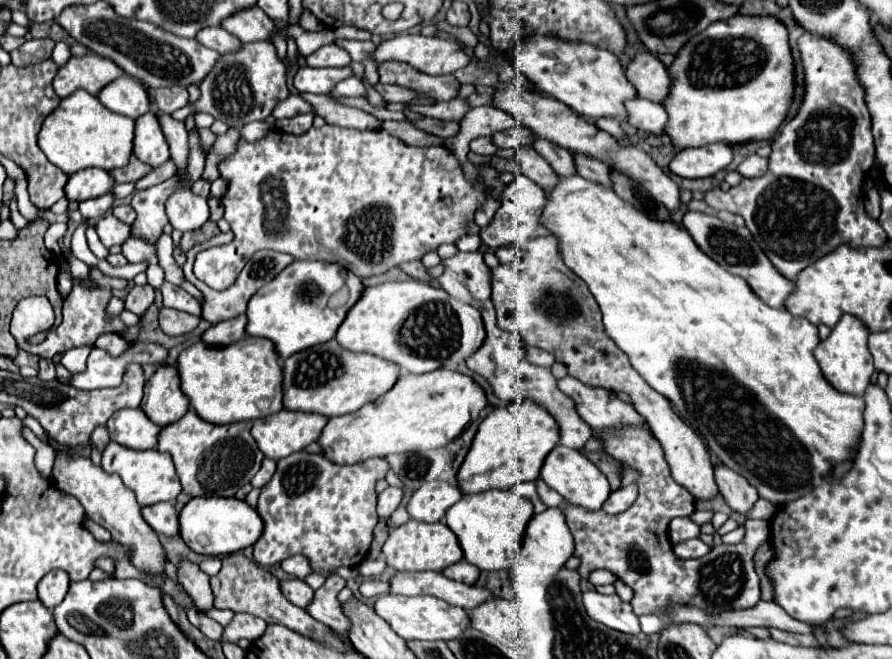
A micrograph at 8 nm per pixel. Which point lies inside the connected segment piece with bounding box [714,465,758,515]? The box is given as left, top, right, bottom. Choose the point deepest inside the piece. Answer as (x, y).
(740, 496)

